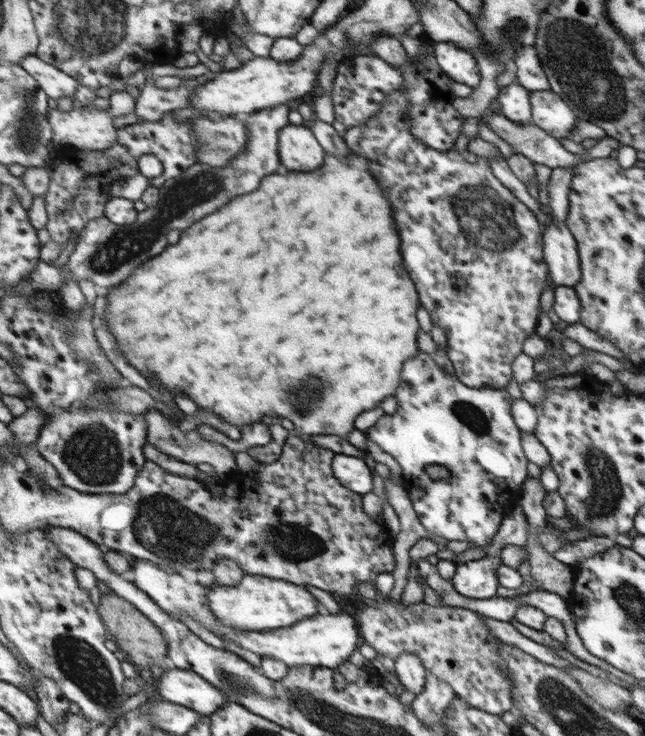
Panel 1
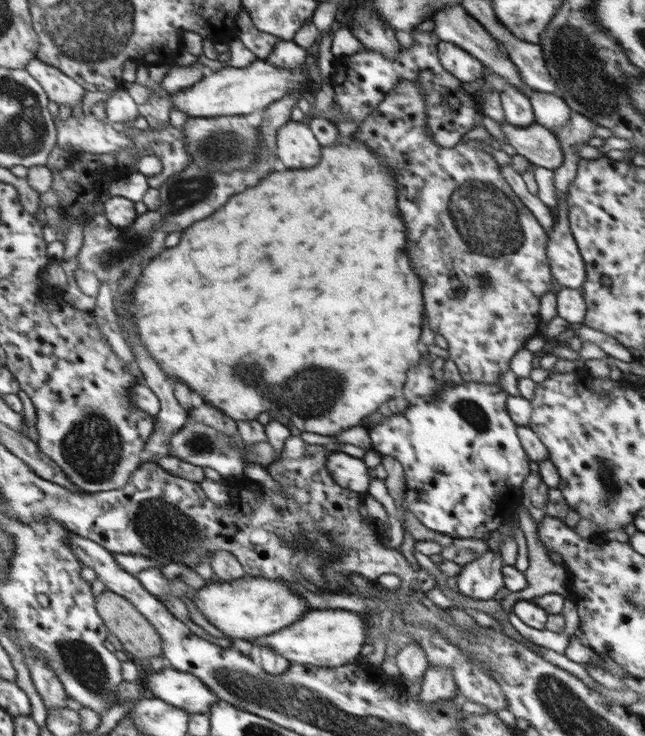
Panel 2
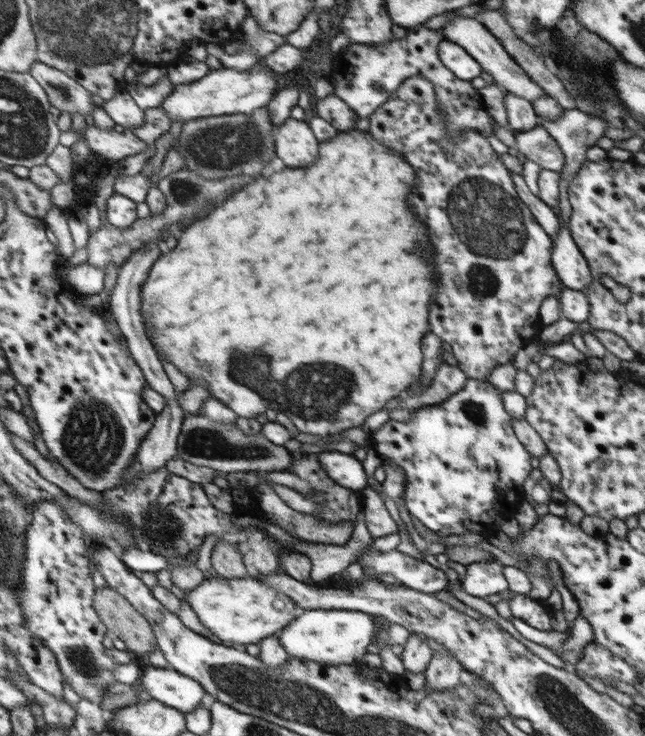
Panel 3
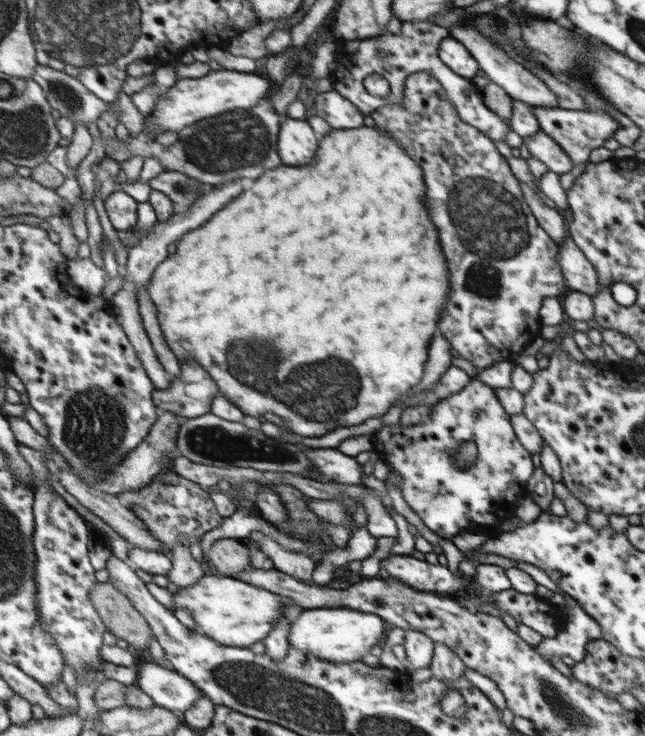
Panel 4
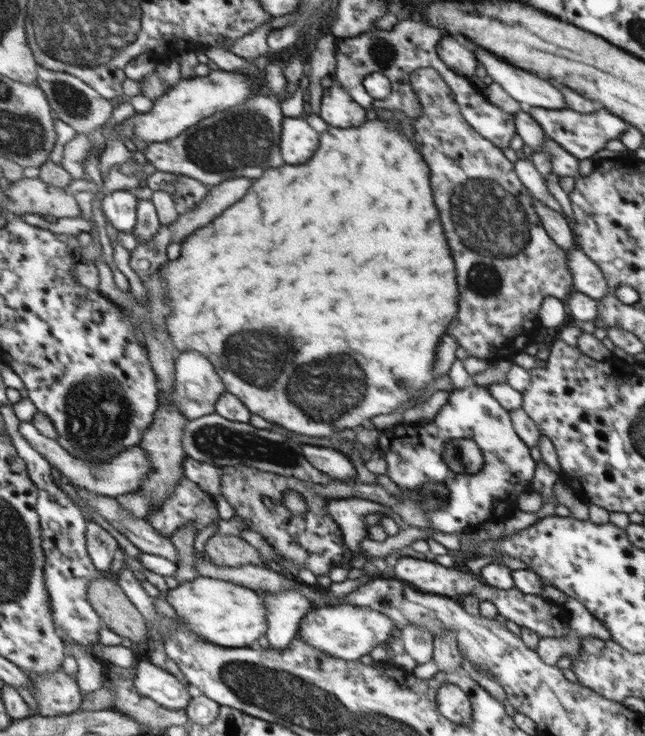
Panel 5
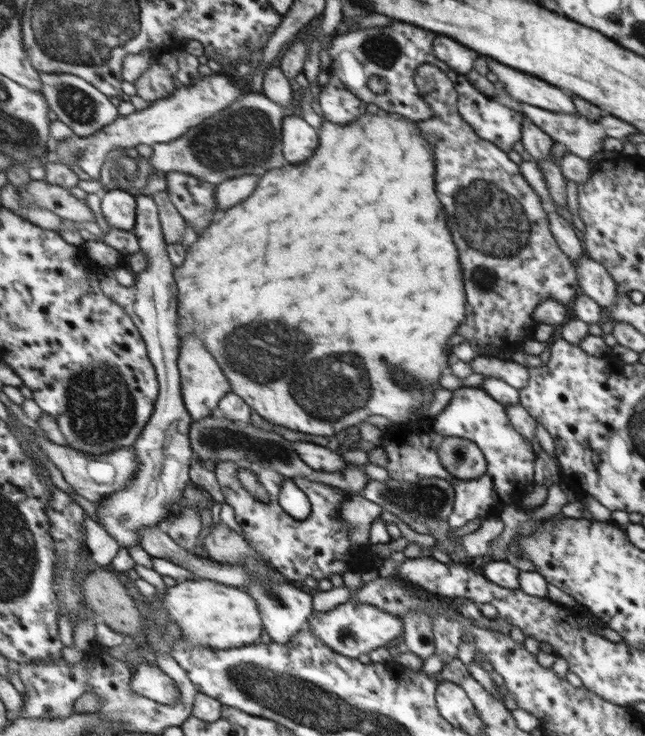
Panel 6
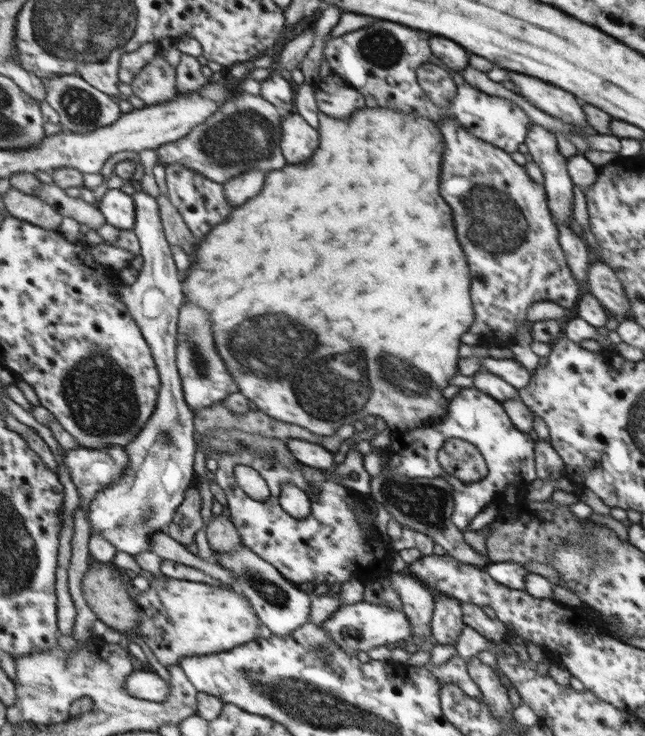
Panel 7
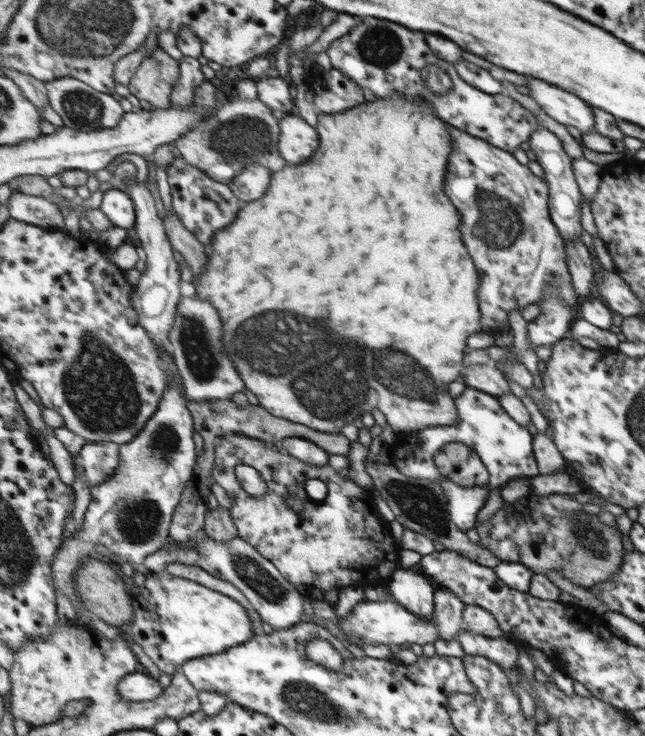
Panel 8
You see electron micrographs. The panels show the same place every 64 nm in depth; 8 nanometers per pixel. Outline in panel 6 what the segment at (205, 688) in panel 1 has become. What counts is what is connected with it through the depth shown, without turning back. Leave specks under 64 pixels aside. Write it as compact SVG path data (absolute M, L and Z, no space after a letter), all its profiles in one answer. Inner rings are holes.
M150 662L139 665L133 675L132 683L133 689L142 697L170 706L182 702L181 690L174 678L170 678L160 667Z

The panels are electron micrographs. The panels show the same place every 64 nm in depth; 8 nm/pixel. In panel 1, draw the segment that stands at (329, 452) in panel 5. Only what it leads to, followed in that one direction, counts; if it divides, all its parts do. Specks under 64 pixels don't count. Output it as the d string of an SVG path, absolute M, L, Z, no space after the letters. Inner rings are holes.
M336 454L332 460L332 472L345 488L357 494L372 492L372 474L362 458Z

